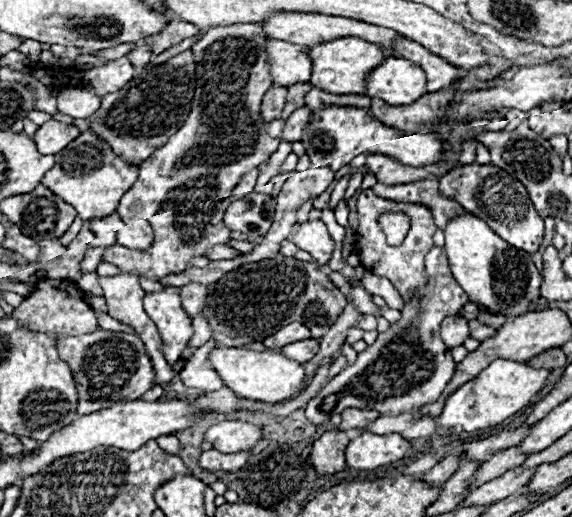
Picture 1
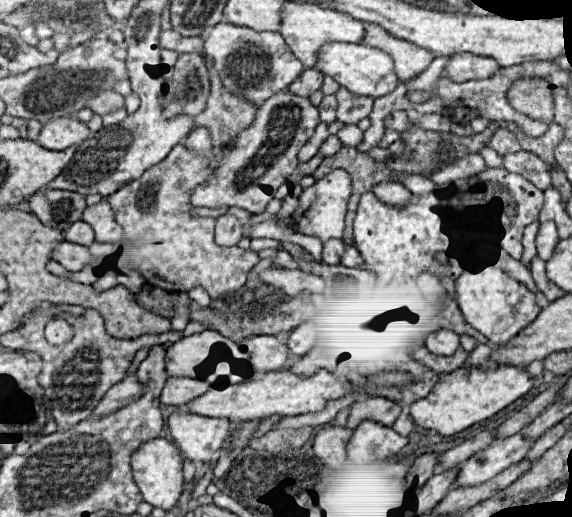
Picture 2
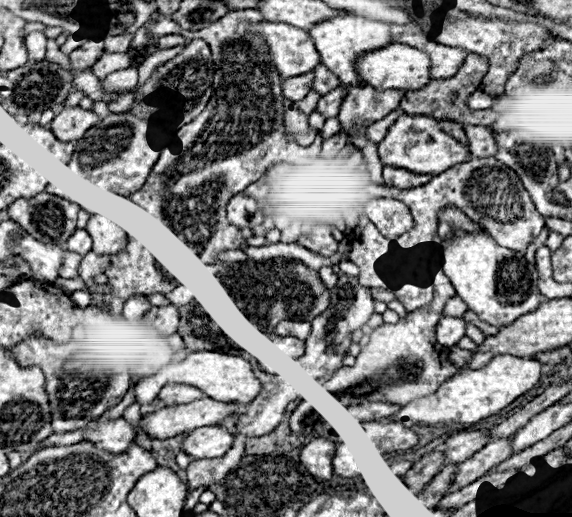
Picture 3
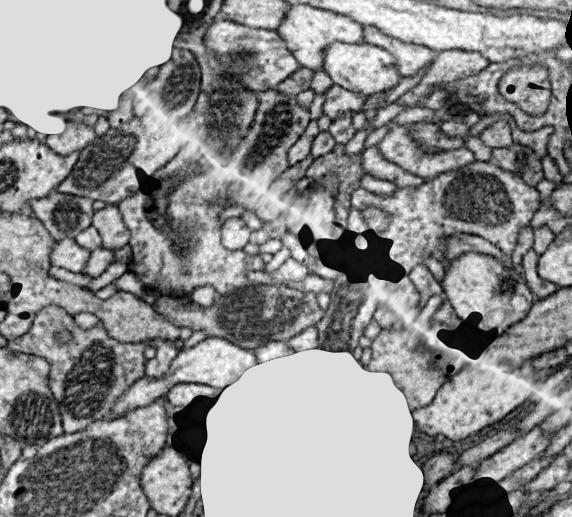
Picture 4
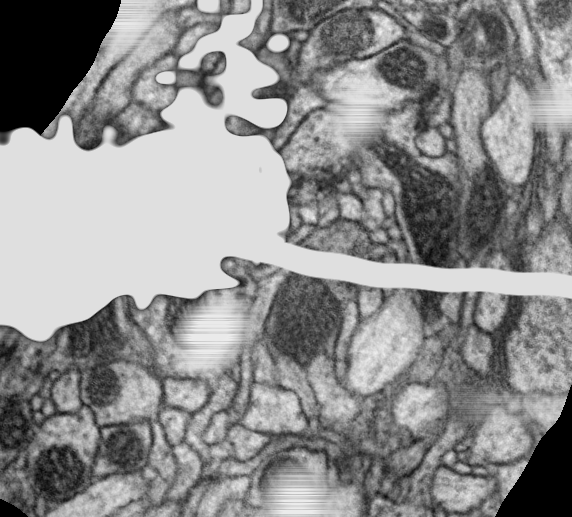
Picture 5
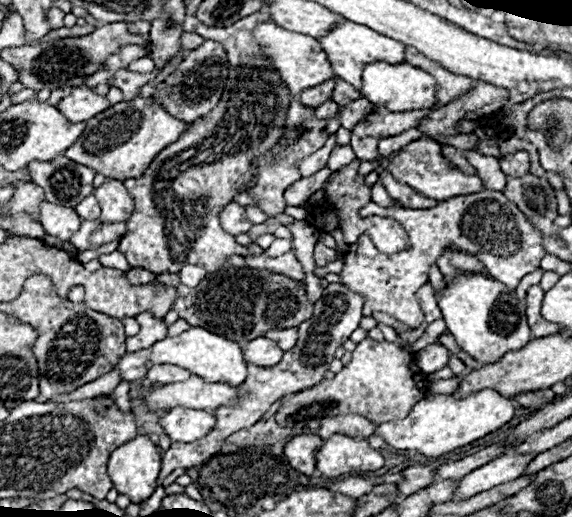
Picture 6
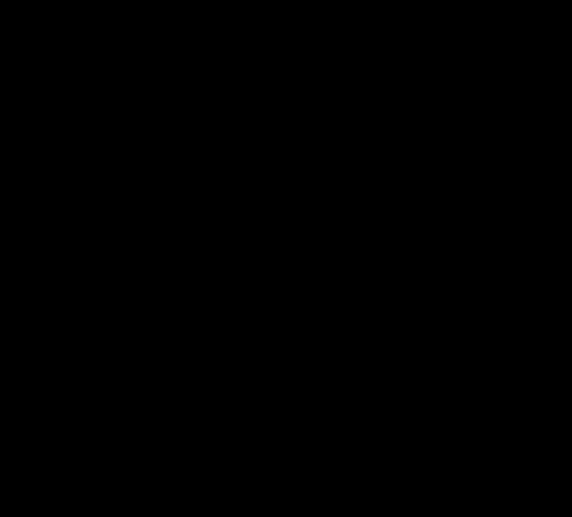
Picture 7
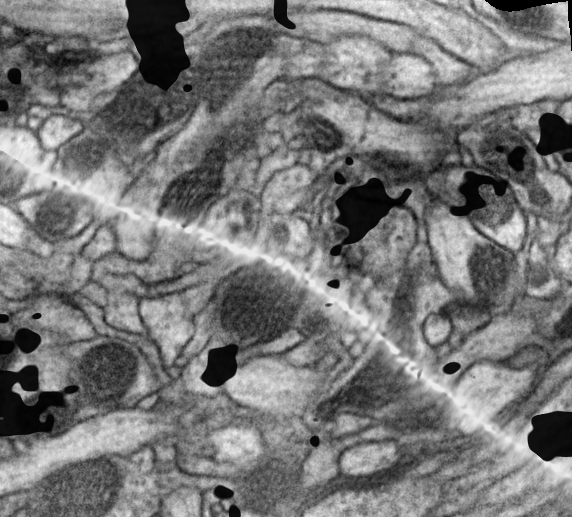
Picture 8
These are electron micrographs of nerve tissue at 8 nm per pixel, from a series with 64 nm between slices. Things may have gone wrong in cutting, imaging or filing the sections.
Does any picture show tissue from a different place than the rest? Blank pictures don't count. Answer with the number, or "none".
none

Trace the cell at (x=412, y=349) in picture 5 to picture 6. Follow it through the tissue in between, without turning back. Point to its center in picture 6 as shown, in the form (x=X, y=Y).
(x=204, y=354)

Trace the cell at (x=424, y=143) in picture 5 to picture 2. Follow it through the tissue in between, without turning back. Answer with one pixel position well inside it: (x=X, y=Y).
(x=445, y=342)

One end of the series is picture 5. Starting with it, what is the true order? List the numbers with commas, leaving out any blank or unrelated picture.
5, 8, 1, 3, 6, 4, 2

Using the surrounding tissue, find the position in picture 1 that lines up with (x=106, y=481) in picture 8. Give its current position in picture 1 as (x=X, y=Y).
(x=109, y=474)

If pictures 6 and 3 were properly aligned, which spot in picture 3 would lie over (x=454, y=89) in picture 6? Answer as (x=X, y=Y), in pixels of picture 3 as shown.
(x=439, y=61)

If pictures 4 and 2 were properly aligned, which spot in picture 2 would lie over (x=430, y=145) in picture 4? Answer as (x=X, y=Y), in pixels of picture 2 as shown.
(x=436, y=149)

